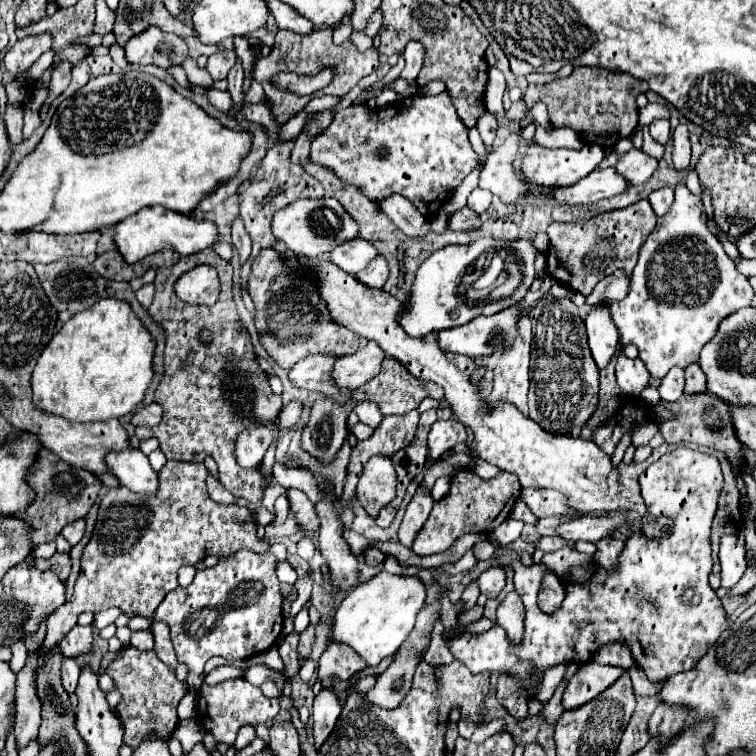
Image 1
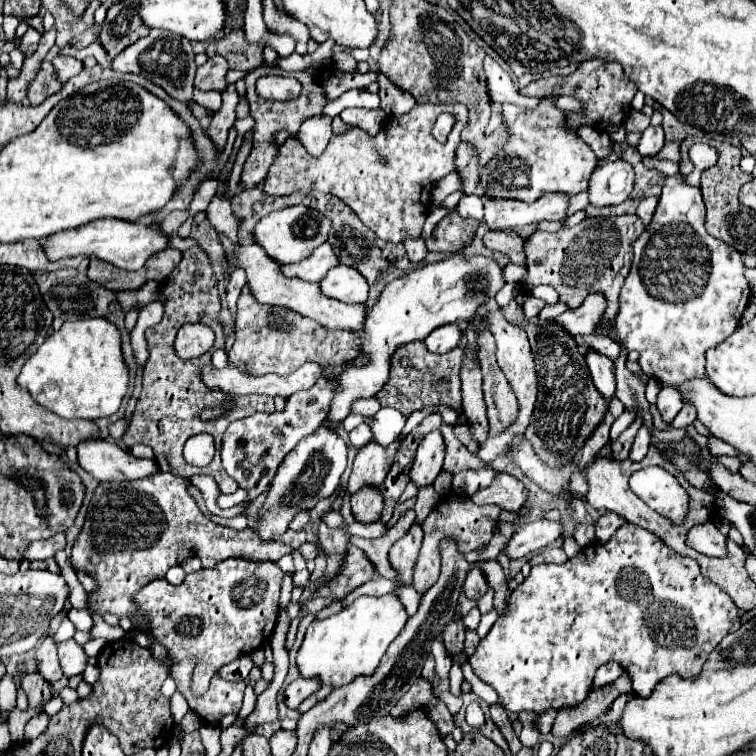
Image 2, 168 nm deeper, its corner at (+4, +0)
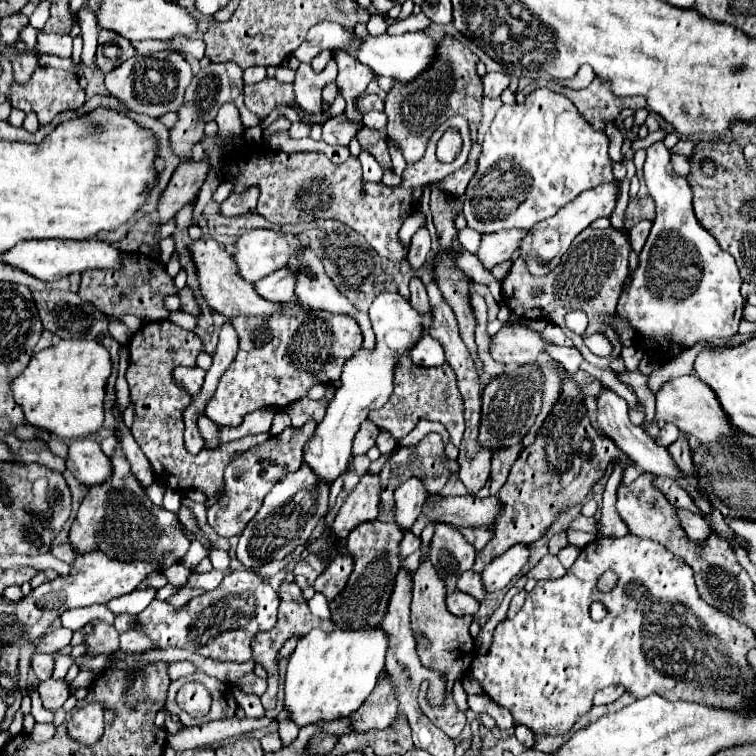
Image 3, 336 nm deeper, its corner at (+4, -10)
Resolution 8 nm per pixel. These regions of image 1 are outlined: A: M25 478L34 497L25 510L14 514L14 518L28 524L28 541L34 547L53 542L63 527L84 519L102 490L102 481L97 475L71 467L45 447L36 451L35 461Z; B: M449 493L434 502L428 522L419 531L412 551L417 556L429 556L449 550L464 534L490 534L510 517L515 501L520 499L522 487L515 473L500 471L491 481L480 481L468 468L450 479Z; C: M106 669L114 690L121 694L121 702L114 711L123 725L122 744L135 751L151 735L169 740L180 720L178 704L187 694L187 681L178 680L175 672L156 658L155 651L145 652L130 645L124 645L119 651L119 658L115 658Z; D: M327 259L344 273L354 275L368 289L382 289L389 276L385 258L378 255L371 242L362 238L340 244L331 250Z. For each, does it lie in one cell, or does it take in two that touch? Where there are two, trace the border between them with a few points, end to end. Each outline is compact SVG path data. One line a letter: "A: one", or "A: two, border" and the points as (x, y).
A: one
B: one
C: one
D: two, border (377, 255), (362, 269), (357, 270), (353, 274)

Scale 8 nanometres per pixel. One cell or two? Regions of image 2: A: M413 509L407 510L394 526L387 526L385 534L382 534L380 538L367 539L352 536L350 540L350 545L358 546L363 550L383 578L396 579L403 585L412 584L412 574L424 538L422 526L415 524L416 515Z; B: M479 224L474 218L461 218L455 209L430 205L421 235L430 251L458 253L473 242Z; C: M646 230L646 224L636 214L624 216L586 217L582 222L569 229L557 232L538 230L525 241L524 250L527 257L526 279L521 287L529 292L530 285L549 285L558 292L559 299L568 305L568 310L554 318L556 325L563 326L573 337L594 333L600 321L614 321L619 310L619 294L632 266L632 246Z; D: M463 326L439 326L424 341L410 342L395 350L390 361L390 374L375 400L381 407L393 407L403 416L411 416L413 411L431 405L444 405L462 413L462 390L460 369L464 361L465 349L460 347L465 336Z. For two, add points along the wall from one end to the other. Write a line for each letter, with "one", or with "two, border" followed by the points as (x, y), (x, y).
A: two, border (414, 523), (387, 552), (389, 564), (397, 574), (396, 579)
B: two, border (451, 209), (433, 227), (428, 239)
C: two, border (569, 309), (577, 307), (589, 294), (601, 292), (606, 299), (603, 319)
D: two, border (424, 341), (424, 345), (436, 353), (459, 346)

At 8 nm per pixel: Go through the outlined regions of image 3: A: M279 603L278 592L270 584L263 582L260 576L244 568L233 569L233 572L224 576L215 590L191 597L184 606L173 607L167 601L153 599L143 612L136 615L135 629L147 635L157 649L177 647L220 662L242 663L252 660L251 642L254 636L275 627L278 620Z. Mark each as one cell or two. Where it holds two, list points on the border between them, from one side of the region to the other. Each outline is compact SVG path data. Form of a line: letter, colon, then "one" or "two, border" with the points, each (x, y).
A: one

